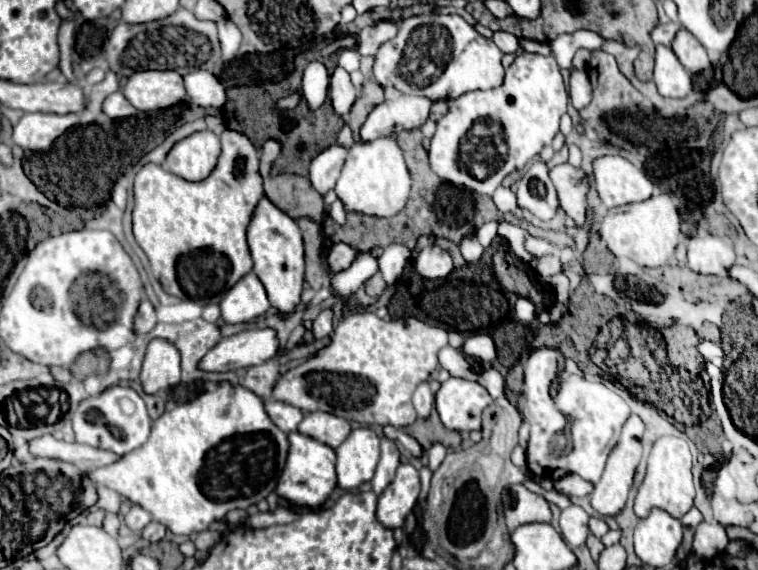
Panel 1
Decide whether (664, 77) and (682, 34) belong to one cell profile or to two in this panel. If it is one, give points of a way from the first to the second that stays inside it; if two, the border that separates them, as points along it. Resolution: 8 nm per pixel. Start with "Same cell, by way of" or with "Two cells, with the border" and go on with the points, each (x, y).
Two cells, with the border (670, 46), (673, 48), (675, 55), (677, 55), (677, 59), (681, 62), (682, 68), (687, 69), (687, 71), (689, 71), (689, 73), (692, 74)

